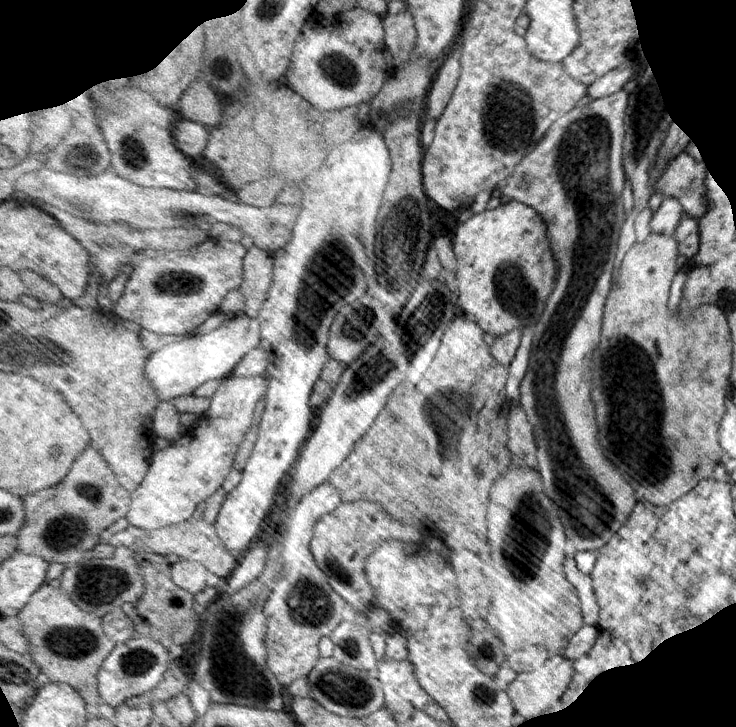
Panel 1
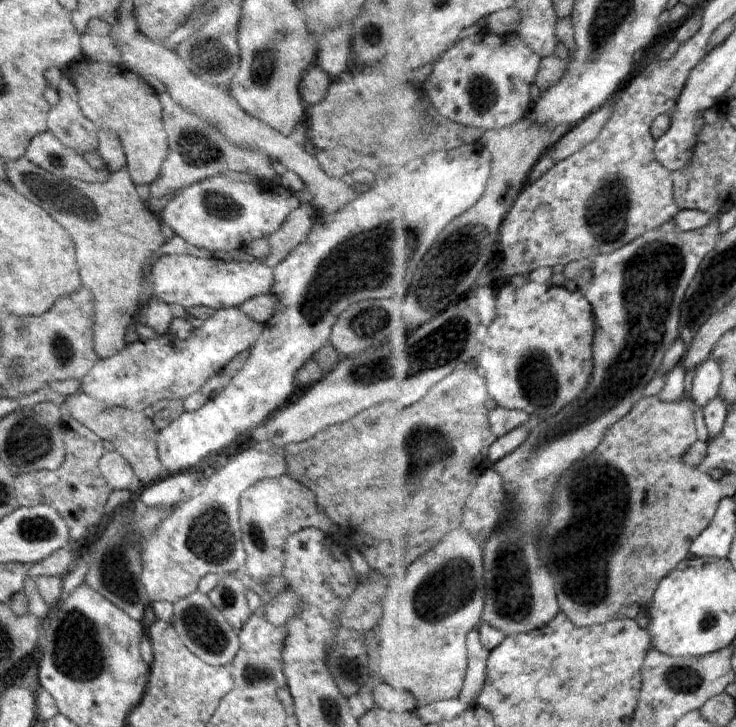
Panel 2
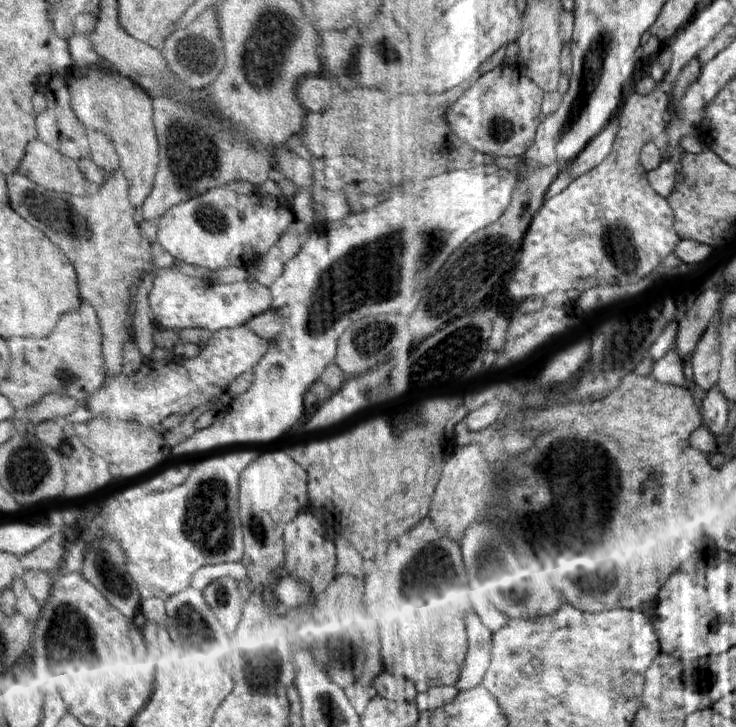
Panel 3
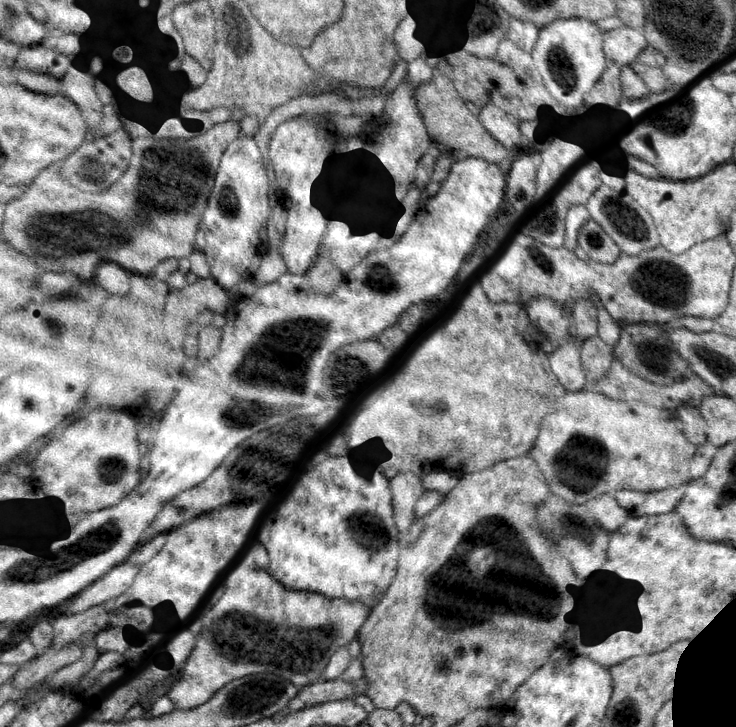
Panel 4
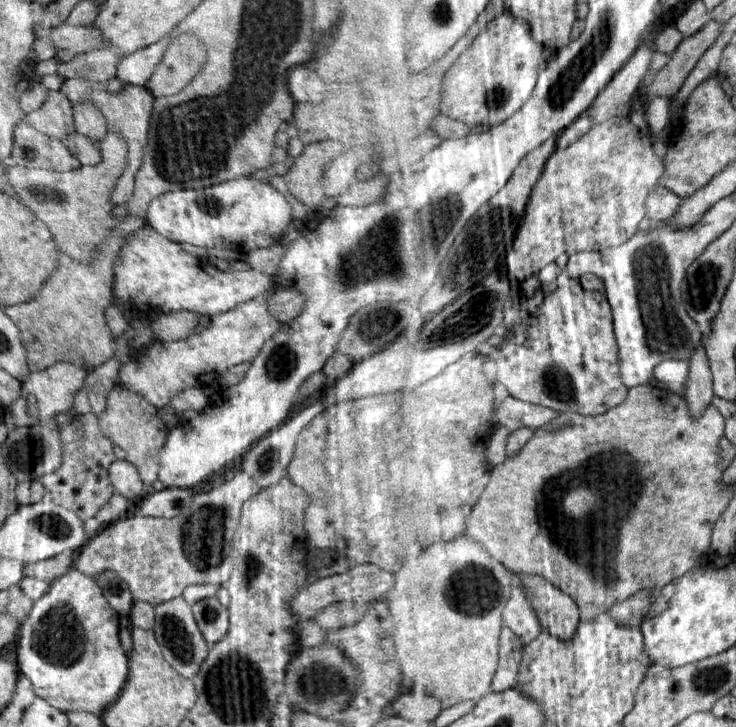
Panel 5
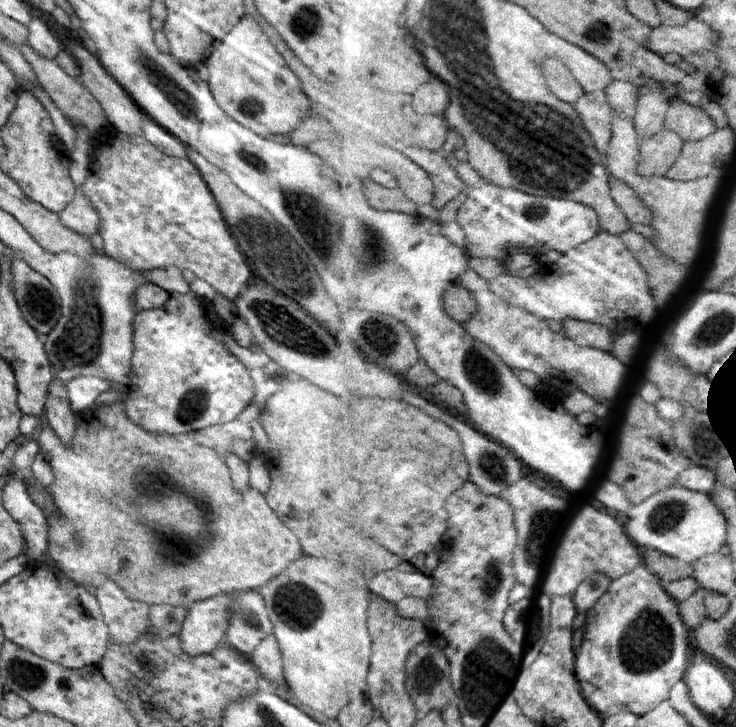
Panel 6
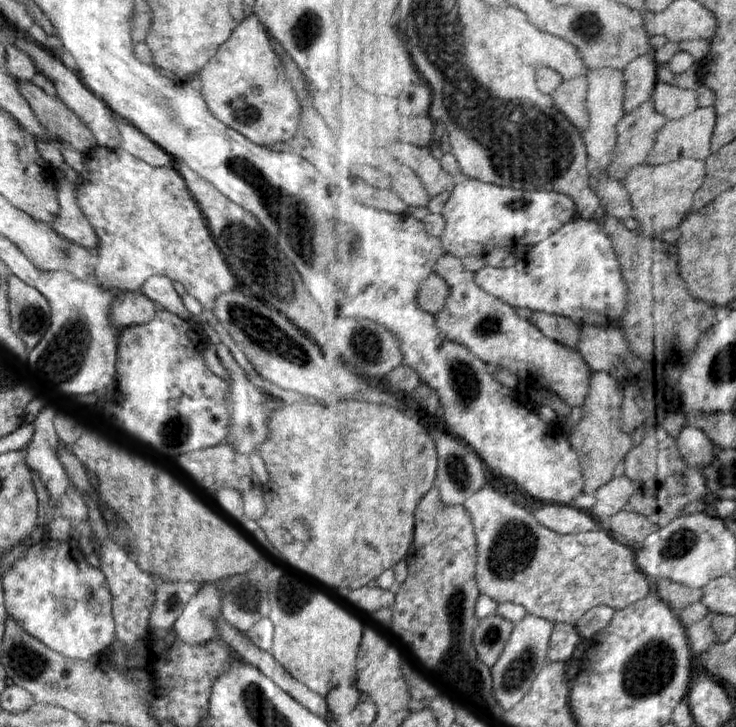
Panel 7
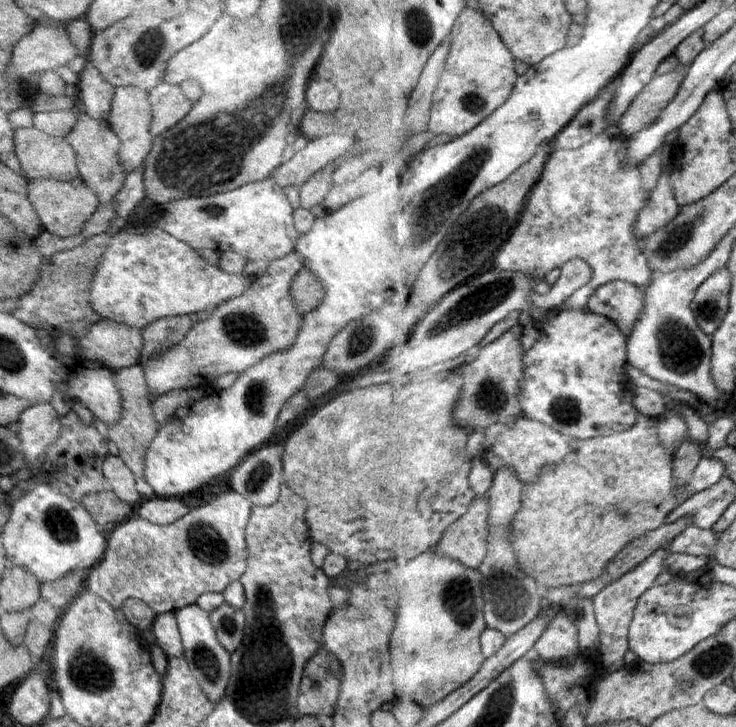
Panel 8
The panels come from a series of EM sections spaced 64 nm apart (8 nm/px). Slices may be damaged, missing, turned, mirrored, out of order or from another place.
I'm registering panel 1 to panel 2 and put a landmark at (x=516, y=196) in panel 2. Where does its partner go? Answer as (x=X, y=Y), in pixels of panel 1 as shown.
(x=423, y=152)

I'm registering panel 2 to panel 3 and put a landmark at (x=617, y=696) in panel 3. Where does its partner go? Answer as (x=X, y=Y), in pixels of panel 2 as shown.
(x=610, y=699)

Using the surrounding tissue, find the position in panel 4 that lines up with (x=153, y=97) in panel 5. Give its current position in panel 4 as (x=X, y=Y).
(x=132, y=141)

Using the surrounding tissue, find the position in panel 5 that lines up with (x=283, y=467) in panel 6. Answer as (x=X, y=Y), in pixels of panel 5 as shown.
(x=467, y=447)

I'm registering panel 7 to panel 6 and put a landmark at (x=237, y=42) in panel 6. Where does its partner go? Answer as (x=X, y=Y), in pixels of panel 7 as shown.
(x=235, y=50)

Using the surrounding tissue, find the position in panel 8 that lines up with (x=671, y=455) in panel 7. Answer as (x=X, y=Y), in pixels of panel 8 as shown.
(x=63, y=430)

